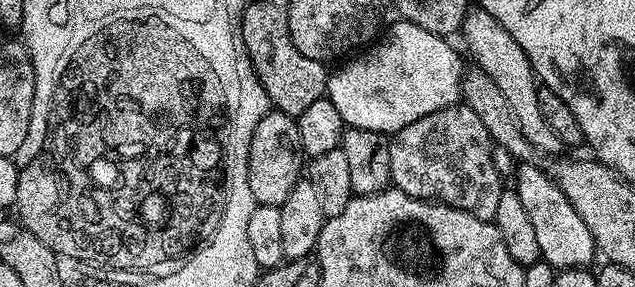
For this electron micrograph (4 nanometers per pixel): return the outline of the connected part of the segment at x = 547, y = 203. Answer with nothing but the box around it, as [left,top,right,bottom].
[513,175,596,271]

